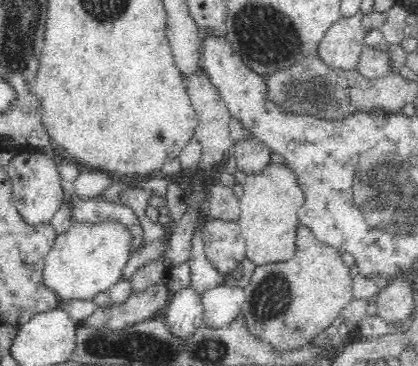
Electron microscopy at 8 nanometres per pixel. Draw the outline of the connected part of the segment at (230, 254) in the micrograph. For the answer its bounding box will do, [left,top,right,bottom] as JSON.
[200,218,247,275]

